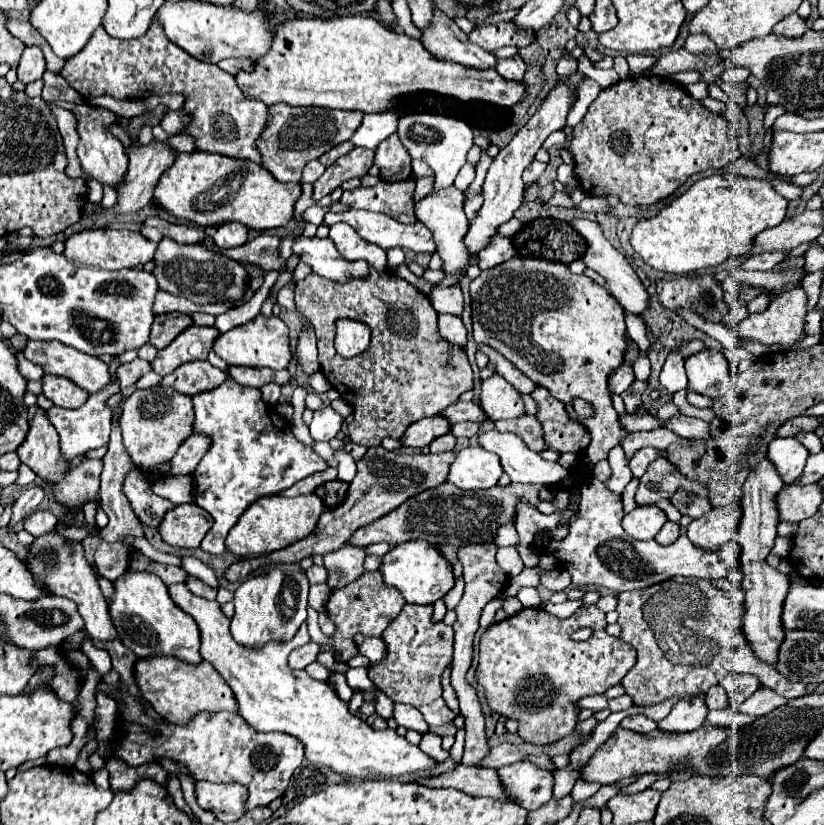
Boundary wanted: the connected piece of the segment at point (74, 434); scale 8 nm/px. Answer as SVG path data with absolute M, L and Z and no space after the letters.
M117 357L111 359L109 363L109 373L111 373L111 383L107 387L103 387L101 391L97 391L95 395L91 395L87 399L87 403L79 409L63 409L63 407L51 407L45 411L47 419L51 421L51 425L57 429L57 435L59 435L59 443L61 443L61 453L63 457L67 457L67 461L75 459L77 455L85 455L87 451L91 449L99 449L103 445L109 443L109 433L111 433L111 417L113 417L113 411L107 407L107 399L115 393L119 393L119 379L117 379L117 367L119 367L119 361Z

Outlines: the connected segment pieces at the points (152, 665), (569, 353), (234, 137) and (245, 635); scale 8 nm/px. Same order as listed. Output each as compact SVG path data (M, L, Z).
M153 655L145 659L137 657L133 671L141 695L169 723L183 725L199 711L237 711L231 689L227 687L227 683L223 683L223 677L207 661L191 665L165 655Z
M513 257L497 267L481 271L477 279L471 281L471 307L473 307L473 339L477 345L489 345L499 351L507 361L511 361L525 377L535 385L545 387L555 399L567 405L573 411L573 399L585 399L595 415L577 417L577 421L589 429L591 443L581 461L581 473L587 477L593 475L593 467L607 459L611 447L619 445L627 431L619 425L615 409L611 405L611 395L607 389L609 375L623 363L627 351L625 343L625 321L623 309L615 303L613 295L593 283L585 275L575 275L563 263L553 263L537 257Z
M153 19L153 23L149 25L145 35L141 35L137 39L129 39L129 41L115 39L115 37L107 35L107 31L103 27L97 27L95 33L91 35L89 43L83 47L83 51L79 51L79 55L73 55L71 59L65 61L65 65L59 71L59 75L77 93L81 93L85 99L102 95L110 95L115 97L115 99L139 97L139 91L145 91L143 95L149 97L149 95L177 93L179 91L179 93L183 93L187 97L187 101L183 105L183 111L191 115L191 123L185 129L185 133L195 137L195 143L197 143L199 151L223 153L223 155L229 155L229 157L251 159L251 161L259 163L259 151L255 151L255 137L259 137L259 131L263 131L263 125L267 123L267 105L259 103L259 101L245 99L245 95L241 93L241 89L235 83L235 77L231 77L229 73L221 71L217 65L193 59L181 47L171 43L165 37L163 27L159 25L157 19Z
M271 569L265 575L251 577L233 593L234 615L231 635L245 647L261 647L267 641L289 641L295 637L301 623L307 619L309 579L303 571Z

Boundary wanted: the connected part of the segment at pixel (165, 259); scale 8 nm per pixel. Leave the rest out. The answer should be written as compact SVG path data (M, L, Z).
M163 237L157 245L157 253L155 253L153 261L155 261L153 275L157 279L159 289L167 291L171 295L177 295L177 287L179 287L181 295L185 295L185 299L189 299L197 305L239 299L239 295L243 295L247 271L237 261L233 261L217 251L211 251L203 245L179 245L179 243Z

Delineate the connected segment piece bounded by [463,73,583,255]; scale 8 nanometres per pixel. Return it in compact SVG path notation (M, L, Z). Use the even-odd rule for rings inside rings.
M581 73L571 75L571 83L567 85L565 81L559 79L559 85L547 95L547 99L541 103L539 111L527 121L527 125L513 137L513 141L499 151L499 155L493 159L485 183L483 183L483 197L485 203L481 205L481 209L477 211L477 215L469 221L469 231L465 235L465 247L471 255L477 255L481 249L485 249L491 243L491 237L497 233L497 227L507 223L513 213L519 209L521 205L521 197L523 197L523 179L521 179L521 171L533 161L537 149L541 147L541 143L553 133L565 127L565 117L571 109L571 97L577 91L577 83L579 79L583 79Z

